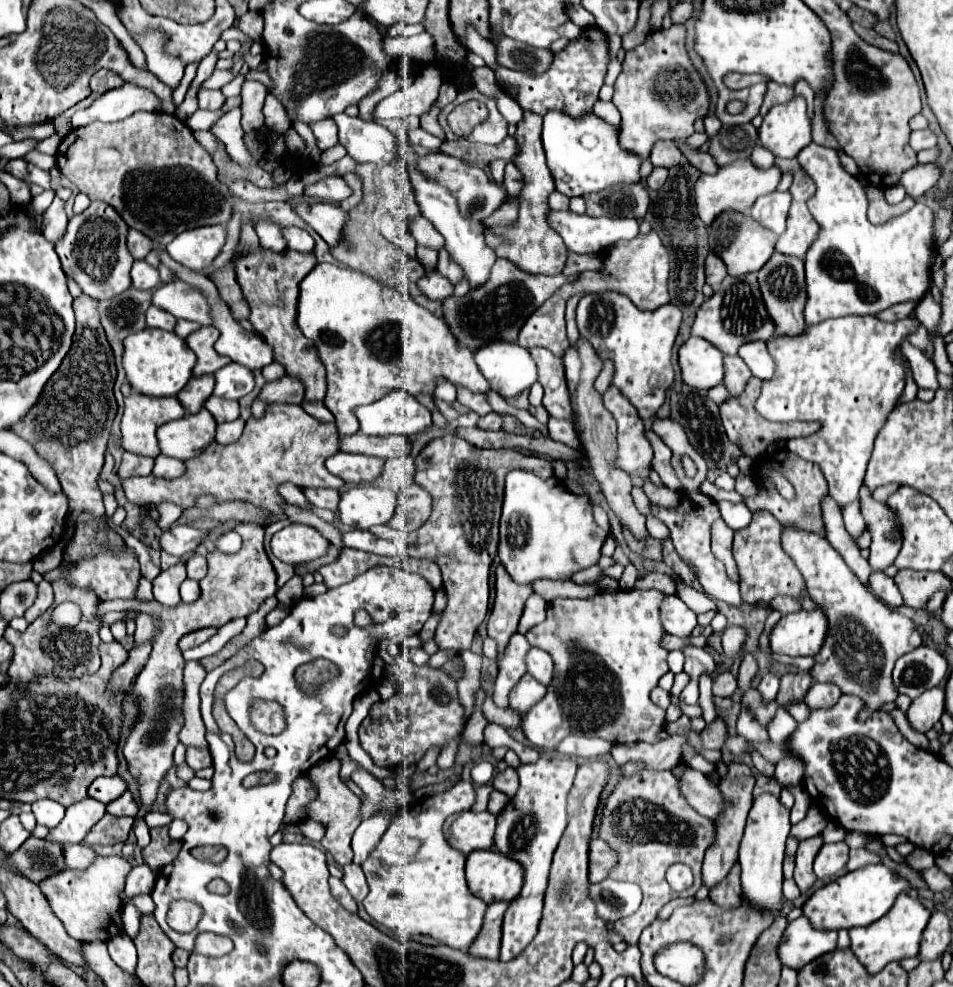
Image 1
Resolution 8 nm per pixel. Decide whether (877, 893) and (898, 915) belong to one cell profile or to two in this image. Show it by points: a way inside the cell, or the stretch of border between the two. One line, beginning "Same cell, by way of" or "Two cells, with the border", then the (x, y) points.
Two cells, with the border (849, 931), (851, 928), (868, 926), (876, 922), (893, 908), (893, 904), (895, 904), (899, 894), (907, 893)

